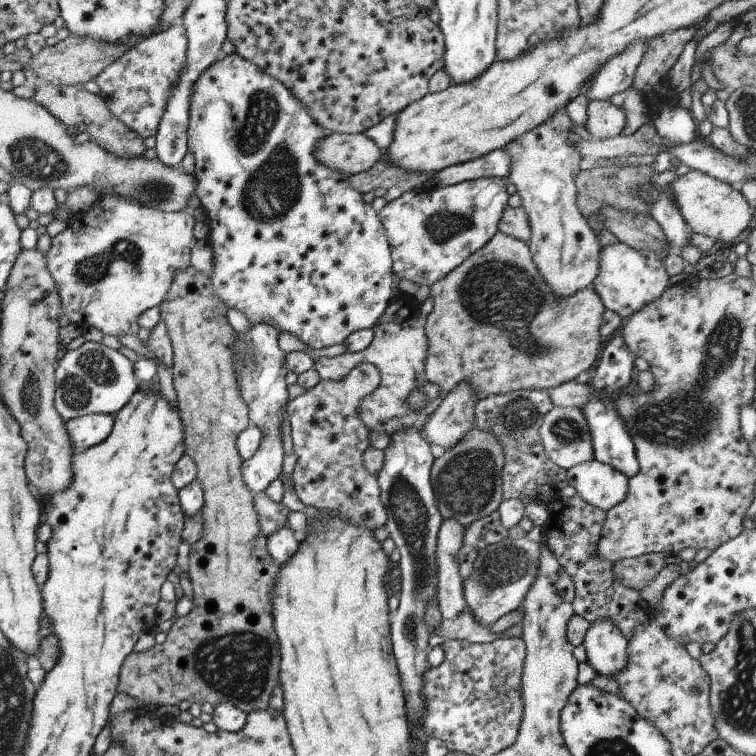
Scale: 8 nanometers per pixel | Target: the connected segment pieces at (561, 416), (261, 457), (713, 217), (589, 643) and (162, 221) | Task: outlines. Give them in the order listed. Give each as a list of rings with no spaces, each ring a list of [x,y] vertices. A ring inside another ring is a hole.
[[[552,407],[538,428],[545,454],[561,469],[593,460],[592,440],[578,408]]]
[[[267,323],[250,325],[247,332],[235,332],[232,344],[232,358],[235,380],[241,398],[248,408],[248,422],[260,430],[260,443],[255,452],[240,469],[242,481],[254,494],[264,491],[272,480],[280,477],[283,449],[281,448],[281,421],[285,418],[287,399],[284,376],[288,373],[285,366],[285,353],[277,345],[277,330]]]
[[[695,169],[675,179],[670,184],[670,191],[691,233],[712,238],[718,247],[730,245],[747,228],[755,210],[739,191]]]
[[[596,621],[585,631],[582,645],[586,662],[596,674],[615,676],[627,664],[627,640],[611,621]]]
[[[101,195],[87,209],[87,211],[84,212],[85,217],[83,220],[69,222],[63,232],[56,234],[54,237],[50,237],[50,247],[45,253],[46,267],[49,271],[50,277],[53,279],[55,288],[57,289],[62,312],[67,316],[68,320],[83,328],[93,326],[100,330],[103,335],[108,334],[116,336],[116,338],[123,334],[136,334],[139,328],[136,322],[137,316],[139,316],[144,310],[147,310],[147,308],[158,306],[158,304],[164,299],[165,293],[171,284],[175,272],[190,265],[190,250],[193,248],[196,241],[191,233],[191,229],[195,222],[192,215],[193,211],[194,210],[191,207],[185,207],[183,210],[168,213],[167,211],[143,207],[135,204],[133,201],[123,199],[122,197]]]

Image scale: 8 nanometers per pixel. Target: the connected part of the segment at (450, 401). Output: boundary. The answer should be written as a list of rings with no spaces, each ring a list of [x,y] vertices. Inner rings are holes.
[[[465,381],[458,382],[430,414],[421,430],[428,444],[438,444],[444,450],[461,440],[474,426],[474,404],[478,396]]]

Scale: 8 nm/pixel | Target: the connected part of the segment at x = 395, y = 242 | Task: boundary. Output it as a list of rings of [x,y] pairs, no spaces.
[[[483,177],[443,188],[411,189],[401,193],[398,198],[386,202],[378,211],[377,218],[384,228],[390,246],[395,279],[405,278],[418,285],[425,284],[430,287],[452,268],[459,266],[472,252],[479,250],[497,232],[496,224],[502,210],[507,206],[506,185],[507,180]]]

